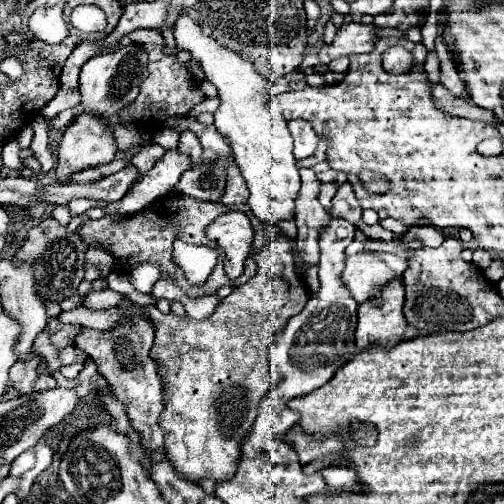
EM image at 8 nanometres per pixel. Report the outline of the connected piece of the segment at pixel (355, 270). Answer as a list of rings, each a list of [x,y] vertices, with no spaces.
[[[366,252],[346,258],[346,268],[342,274],[346,288],[360,304],[376,298],[394,278],[394,270],[390,270],[382,258]]]

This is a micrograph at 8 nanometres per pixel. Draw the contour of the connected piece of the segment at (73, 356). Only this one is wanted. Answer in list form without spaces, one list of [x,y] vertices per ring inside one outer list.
[[[68,346],[64,350],[60,350],[60,362],[66,366],[66,364],[74,364],[74,362],[86,362],[88,356],[80,350],[76,350],[74,346]]]

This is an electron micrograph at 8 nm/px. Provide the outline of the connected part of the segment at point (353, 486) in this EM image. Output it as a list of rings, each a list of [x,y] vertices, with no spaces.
[[[330,464],[328,468],[322,468],[322,476],[326,478],[326,484],[330,490],[344,492],[344,488],[348,488],[348,492],[362,492],[364,488],[360,480],[356,480],[356,472],[352,472],[352,468]]]

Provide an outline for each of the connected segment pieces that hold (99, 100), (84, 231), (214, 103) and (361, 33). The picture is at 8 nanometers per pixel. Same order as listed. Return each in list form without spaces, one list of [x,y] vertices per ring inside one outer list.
[[[124,46],[118,52],[112,54],[100,54],[90,58],[80,72],[80,106],[82,110],[88,114],[96,114],[96,116],[104,116],[104,120],[108,120],[108,124],[118,124],[120,116],[118,110],[122,110],[126,104],[130,104],[138,92],[140,92],[140,84],[142,80],[148,76],[148,56],[144,56],[144,50],[140,46]]]
[[[166,194],[162,198],[158,198],[152,206],[148,206],[144,212],[120,218],[120,220],[112,220],[110,216],[104,216],[102,220],[86,220],[84,228],[80,228],[80,238],[86,244],[96,242],[98,246],[106,248],[112,252],[112,256],[116,258],[116,270],[122,274],[128,274],[132,268],[136,268],[136,264],[142,262],[150,262],[160,266],[160,276],[175,275],[175,284],[180,288],[186,288],[184,292],[190,298],[200,298],[200,296],[208,296],[208,294],[216,294],[216,290],[220,286],[240,286],[244,282],[248,282],[254,274],[256,274],[256,262],[252,260],[252,256],[246,262],[246,270],[240,278],[236,280],[228,280],[224,270],[222,270],[222,262],[216,264],[216,268],[212,270],[212,274],[208,276],[208,282],[204,286],[194,286],[184,280],[183,271],[172,264],[172,242],[176,238],[188,242],[188,244],[200,244],[206,246],[206,236],[204,236],[204,228],[220,214],[228,212],[230,208],[220,204],[220,202],[200,202],[200,200],[192,200],[190,196],[180,196],[180,194]]]
[[[214,96],[214,98],[204,98],[204,102],[200,102],[190,114],[192,114],[192,116],[198,116],[200,112],[214,112],[214,110],[218,108],[218,104],[220,104],[220,98],[218,98],[218,96]]]
[[[344,24],[338,32],[336,32],[336,40],[334,44],[324,44],[320,48],[320,62],[328,64],[330,60],[338,58],[338,56],[350,56],[350,54],[358,54],[358,52],[372,52],[374,44],[378,42],[378,28],[376,24]]]

